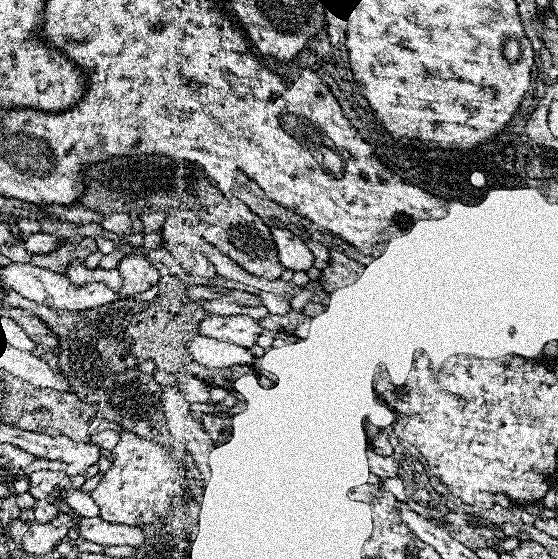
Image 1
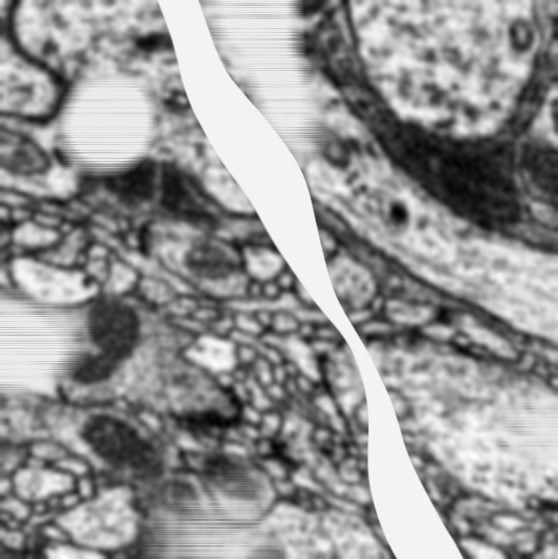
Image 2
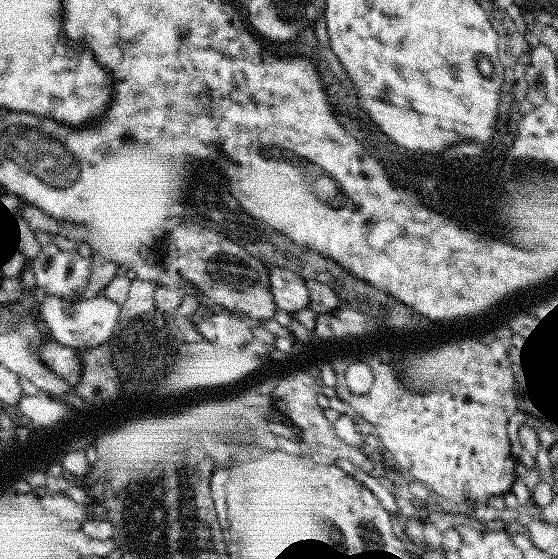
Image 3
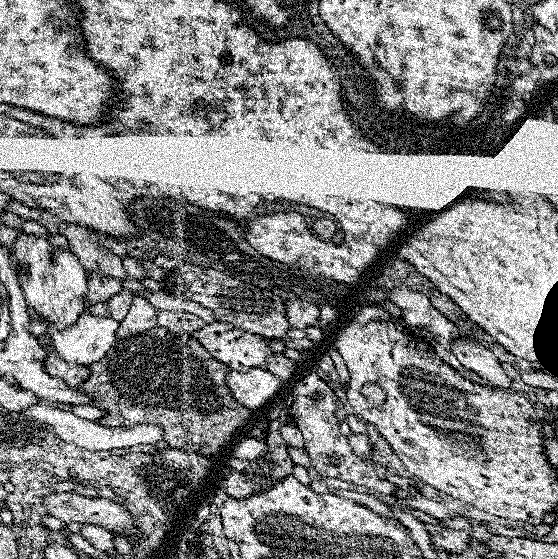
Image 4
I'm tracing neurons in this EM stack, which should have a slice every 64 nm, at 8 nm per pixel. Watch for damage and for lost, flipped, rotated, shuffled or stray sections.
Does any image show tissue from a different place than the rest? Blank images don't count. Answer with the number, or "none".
none

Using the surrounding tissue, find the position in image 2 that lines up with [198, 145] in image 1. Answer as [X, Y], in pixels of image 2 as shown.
[178, 156]

